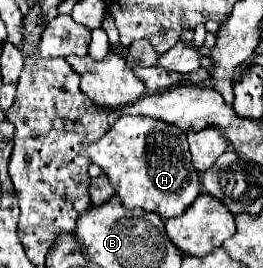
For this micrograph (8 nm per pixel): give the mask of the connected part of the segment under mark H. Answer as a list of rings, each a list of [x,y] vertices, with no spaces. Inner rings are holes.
[[[121,116],[101,140],[89,146],[89,156],[97,166],[103,168],[125,208],[143,208],[145,212],[155,212],[163,218],[175,218],[181,216],[201,194],[199,174],[197,170],[193,170],[189,146],[185,142],[185,132],[165,122],[153,122],[151,118],[141,116]]]

